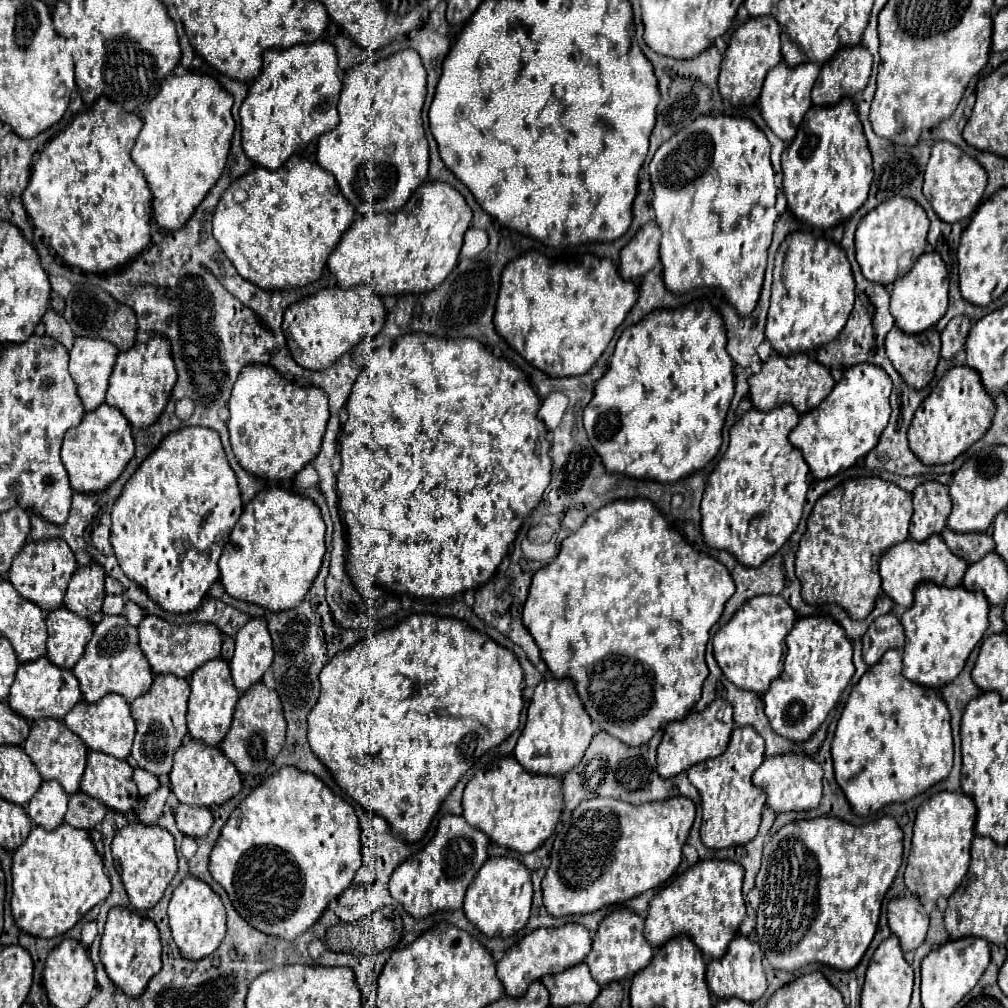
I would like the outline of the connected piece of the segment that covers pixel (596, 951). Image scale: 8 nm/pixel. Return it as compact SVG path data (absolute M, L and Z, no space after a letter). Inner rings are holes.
M617 910L605 916L603 922L599 924L597 936L593 940L593 950L585 958L585 964L589 966L593 980L599 986L605 986L625 978L627 974L643 970L651 962L651 958L653 958L653 948L643 936L643 918L633 910Z

